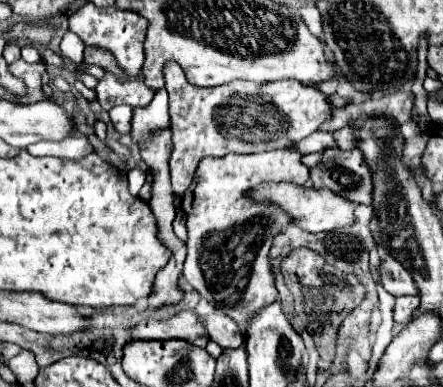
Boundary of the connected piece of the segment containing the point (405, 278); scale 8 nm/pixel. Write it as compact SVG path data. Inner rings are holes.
M385 256L381 260L379 280L389 294L415 294L415 282L411 274L393 256Z

